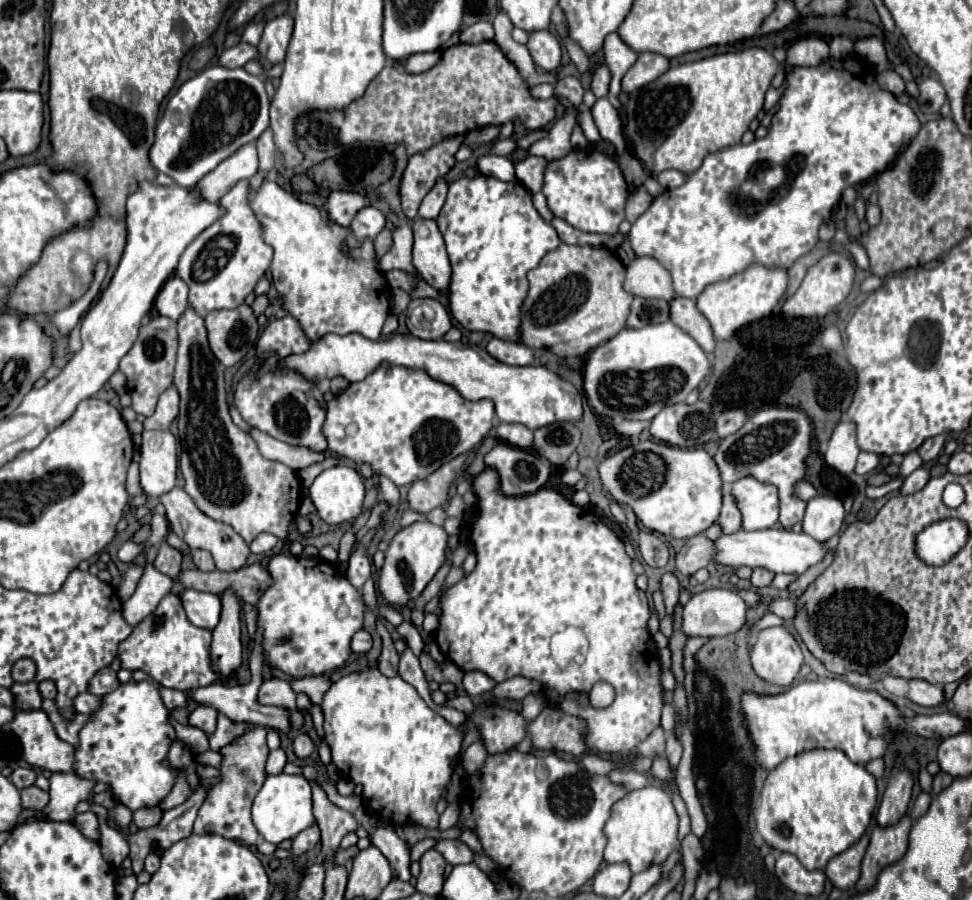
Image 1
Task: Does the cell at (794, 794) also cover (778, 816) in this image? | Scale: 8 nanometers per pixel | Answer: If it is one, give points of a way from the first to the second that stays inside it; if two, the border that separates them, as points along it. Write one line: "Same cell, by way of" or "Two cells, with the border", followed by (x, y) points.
Same cell, by way of (784, 802)

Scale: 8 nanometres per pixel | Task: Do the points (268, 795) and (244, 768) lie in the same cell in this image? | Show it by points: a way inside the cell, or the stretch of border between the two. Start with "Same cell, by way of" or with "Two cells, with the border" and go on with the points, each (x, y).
Two cells, with the border (261, 840), (259, 831), (253, 824), (251, 812), (253, 800), (263, 787), (268, 775)

